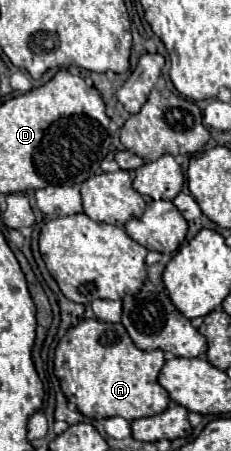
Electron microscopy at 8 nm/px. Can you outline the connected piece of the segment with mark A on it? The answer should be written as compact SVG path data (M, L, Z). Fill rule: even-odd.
M82 319L76 327L70 327L60 339L54 357L56 377L64 395L90 419L124 417L134 421L162 413L170 405L166 389L158 383L162 365L162 351L146 353L132 343L124 325L98 319Z

